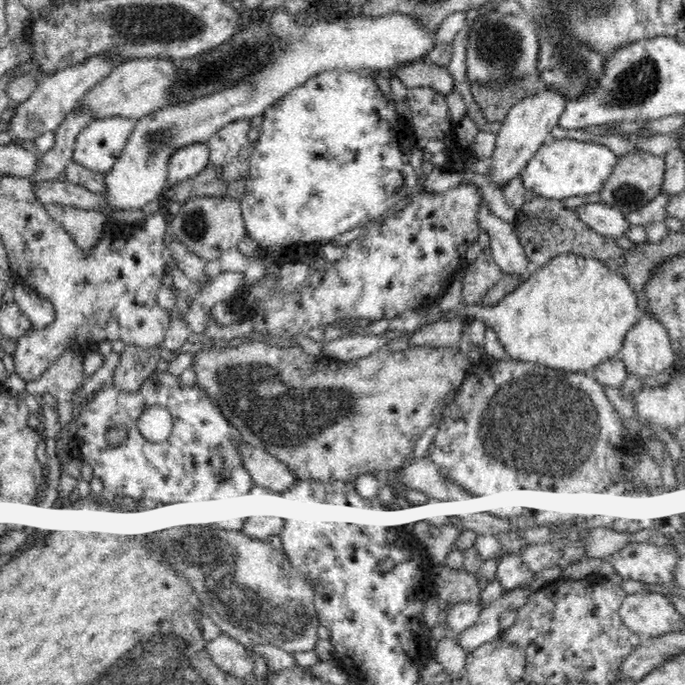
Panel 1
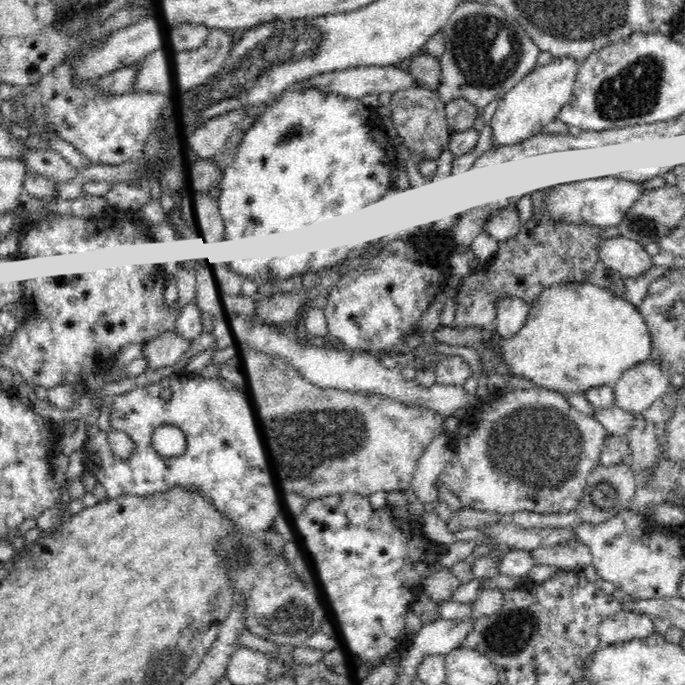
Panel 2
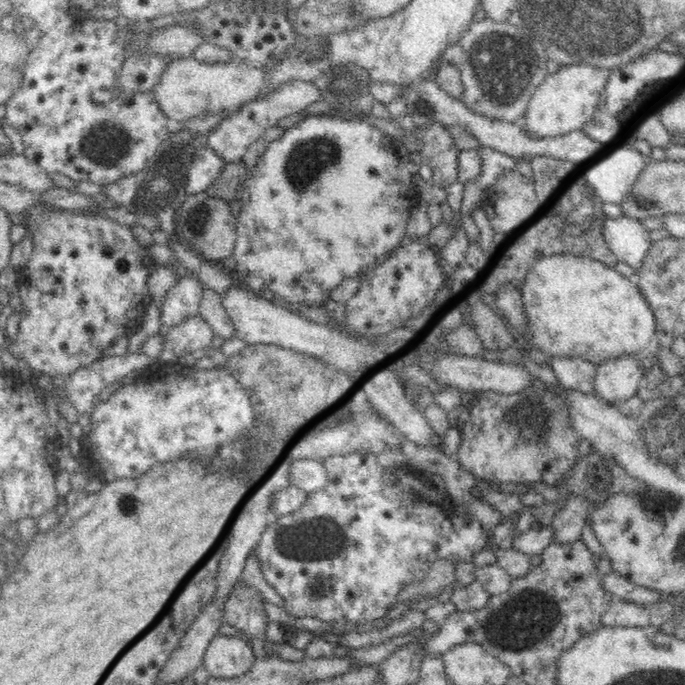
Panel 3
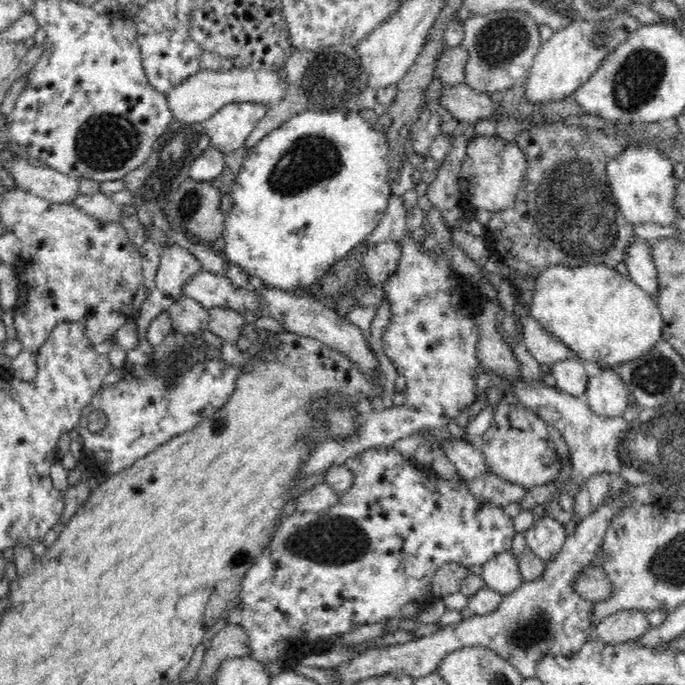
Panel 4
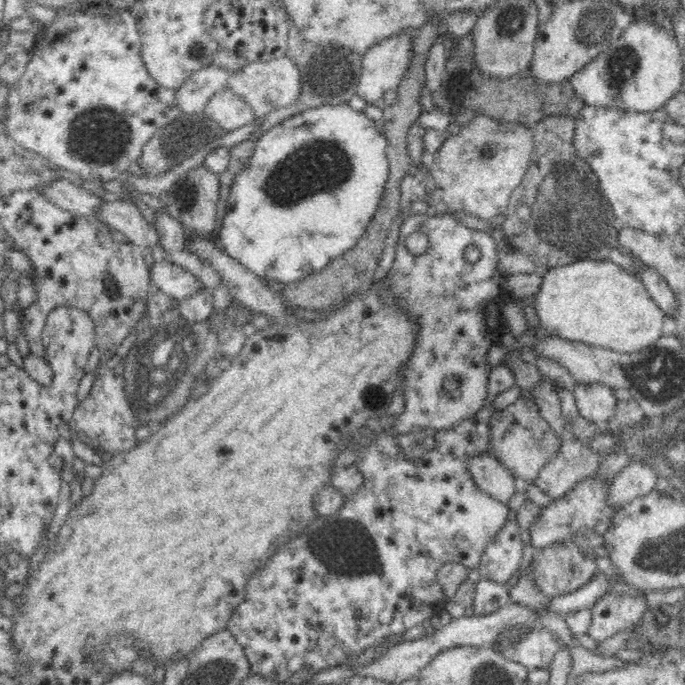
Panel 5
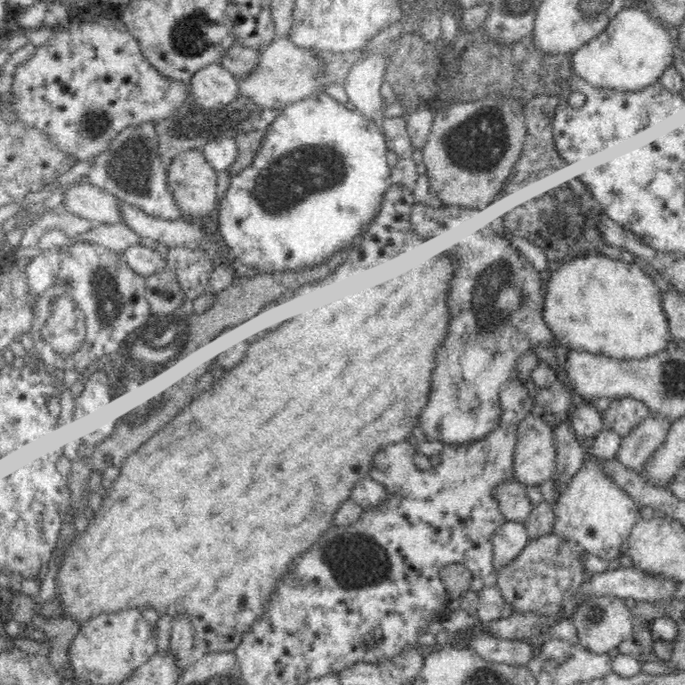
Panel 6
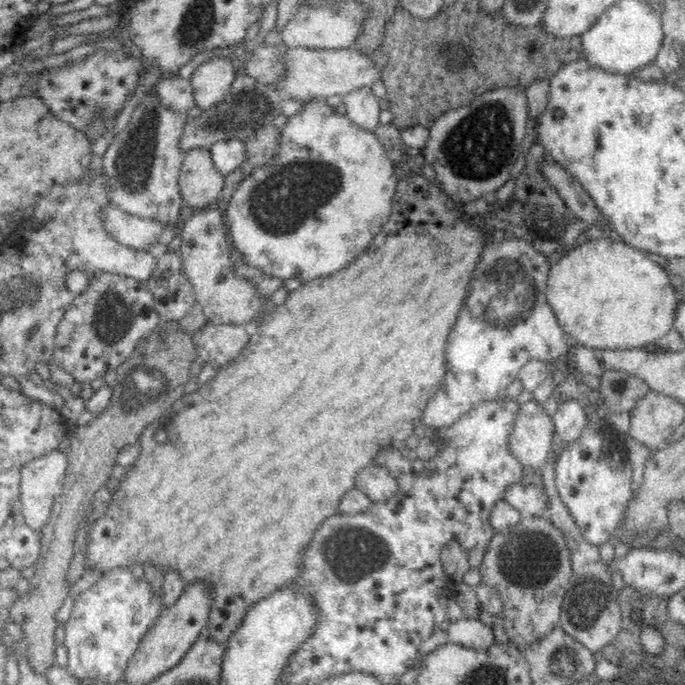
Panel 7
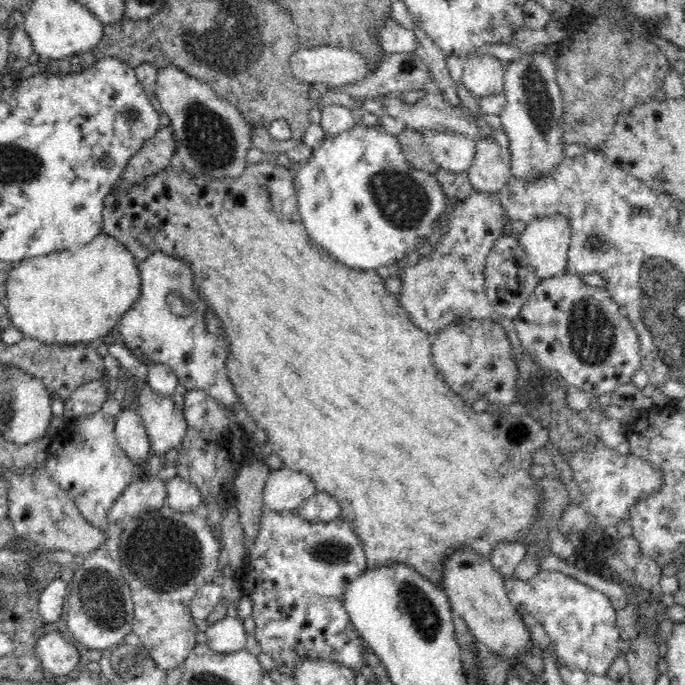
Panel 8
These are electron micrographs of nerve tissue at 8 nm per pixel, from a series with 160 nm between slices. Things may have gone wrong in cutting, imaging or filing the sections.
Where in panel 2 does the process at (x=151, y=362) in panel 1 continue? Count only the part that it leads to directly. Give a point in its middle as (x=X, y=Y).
(x=168, y=349)

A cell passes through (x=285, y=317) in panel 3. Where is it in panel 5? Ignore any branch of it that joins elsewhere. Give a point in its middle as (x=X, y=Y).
(x=170, y=279)

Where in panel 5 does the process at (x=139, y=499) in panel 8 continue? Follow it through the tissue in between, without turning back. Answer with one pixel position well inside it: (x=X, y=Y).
(x=493, y=479)

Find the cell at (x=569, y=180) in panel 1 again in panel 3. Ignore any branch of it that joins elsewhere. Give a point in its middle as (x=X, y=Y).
(x=610, y=170)

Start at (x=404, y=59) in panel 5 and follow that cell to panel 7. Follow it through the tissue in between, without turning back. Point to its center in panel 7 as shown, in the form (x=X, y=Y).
(x=363, y=108)

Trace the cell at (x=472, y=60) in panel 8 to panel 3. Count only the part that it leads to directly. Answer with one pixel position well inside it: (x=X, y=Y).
(x=231, y=139)

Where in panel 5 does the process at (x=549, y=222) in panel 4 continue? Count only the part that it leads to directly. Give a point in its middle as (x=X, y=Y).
(x=557, y=215)

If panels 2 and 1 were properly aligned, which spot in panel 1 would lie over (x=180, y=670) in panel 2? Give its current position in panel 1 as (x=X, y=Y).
(x=169, y=666)

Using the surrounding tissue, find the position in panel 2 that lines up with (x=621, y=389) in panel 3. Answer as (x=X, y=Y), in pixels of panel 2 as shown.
(x=624, y=409)

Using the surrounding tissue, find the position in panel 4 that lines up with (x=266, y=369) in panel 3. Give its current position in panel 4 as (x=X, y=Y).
(x=261, y=356)

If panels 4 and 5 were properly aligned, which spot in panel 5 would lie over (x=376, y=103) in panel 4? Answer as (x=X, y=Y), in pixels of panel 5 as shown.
(x=380, y=103)

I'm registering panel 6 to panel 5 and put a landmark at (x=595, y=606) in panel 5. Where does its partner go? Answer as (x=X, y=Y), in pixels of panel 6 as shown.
(x=601, y=616)

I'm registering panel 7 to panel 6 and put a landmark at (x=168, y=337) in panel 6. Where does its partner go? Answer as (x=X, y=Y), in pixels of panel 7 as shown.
(x=175, y=339)

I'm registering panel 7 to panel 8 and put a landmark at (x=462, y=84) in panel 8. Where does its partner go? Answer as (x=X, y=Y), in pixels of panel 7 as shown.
(x=225, y=76)

